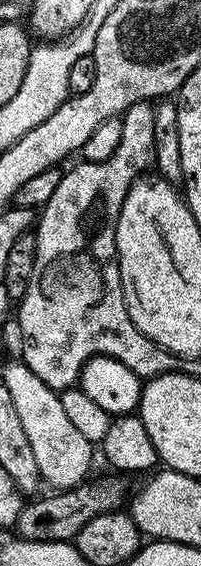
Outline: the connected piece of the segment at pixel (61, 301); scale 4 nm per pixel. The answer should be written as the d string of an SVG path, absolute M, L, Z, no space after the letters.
M137 102L128 107L121 119L123 131L115 154L99 162L82 160L79 161L79 166L72 167L70 171L67 169L60 184L56 184L56 192L52 192L52 200L41 207L41 217L36 222L36 256L32 280L28 284L28 292L24 292L17 303L16 322L18 318L18 330L22 333L21 361L32 372L41 376L81 375L86 361L98 354L120 360L120 364L132 368L132 372L136 372L143 380L179 369L180 362L175 355L157 346L152 339L144 336L144 332L136 328L136 324L132 324L128 308L122 301L122 281L114 249L116 224L118 213L132 184L149 171L146 169L151 169L154 160L154 106L150 102Z

